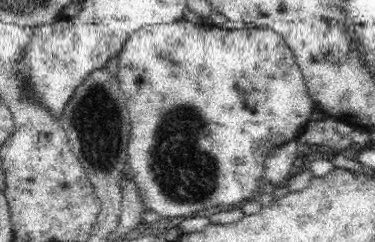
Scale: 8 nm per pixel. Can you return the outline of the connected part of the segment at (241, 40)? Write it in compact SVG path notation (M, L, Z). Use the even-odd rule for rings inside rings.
M186 19L172 24L155 24L140 28L132 33L118 55L117 77L120 88L127 96L127 109L131 131L128 144L128 169L132 170L134 181L140 193L142 203L148 210L157 212L167 222L171 218L180 216L192 217L200 210L216 208L216 206L234 206L240 202L247 202L259 194L258 182L263 177L265 158L273 148L280 146L287 140L296 137L298 128L309 122L309 116L314 107L312 97L307 91L303 76L293 59L286 42L269 28L250 26L244 29L226 30L212 24L192 23Z

